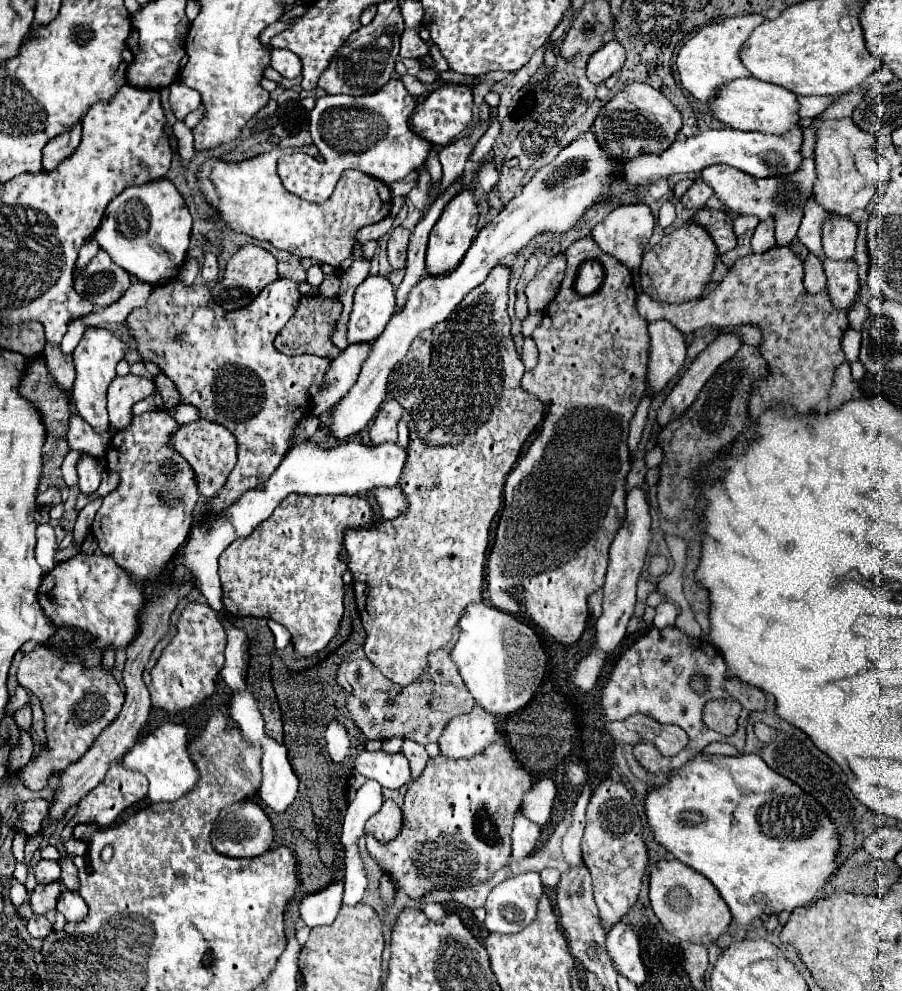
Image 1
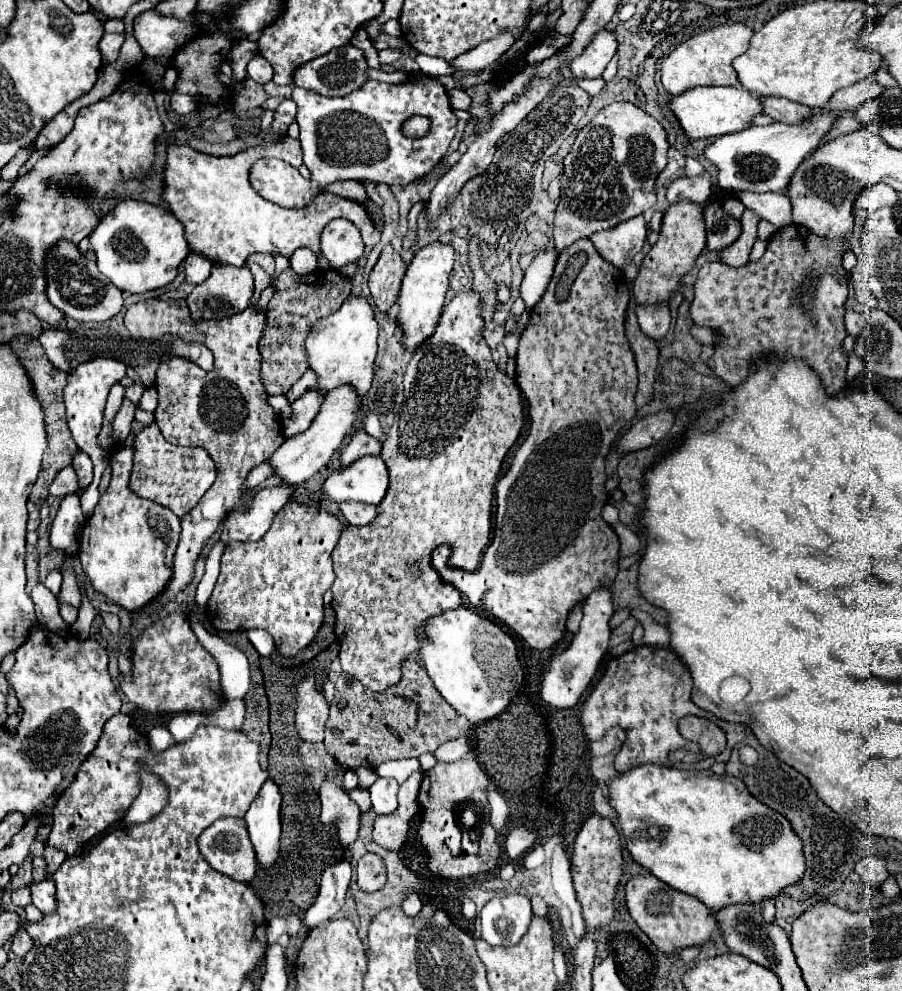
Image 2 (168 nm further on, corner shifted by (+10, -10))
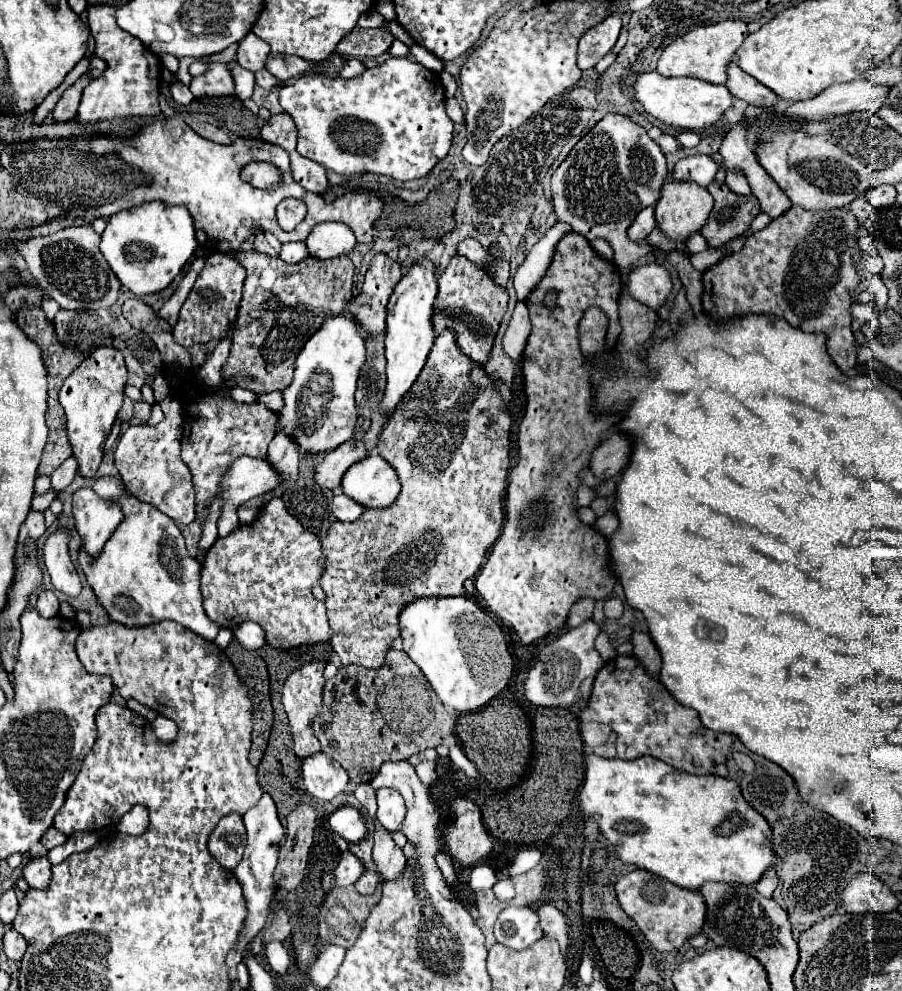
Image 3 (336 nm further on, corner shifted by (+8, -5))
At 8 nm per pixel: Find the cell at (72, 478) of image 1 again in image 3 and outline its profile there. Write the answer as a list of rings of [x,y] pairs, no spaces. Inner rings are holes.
[[[69,457],[51,475],[51,487],[53,487],[53,491],[57,491],[57,493],[63,491],[75,479],[75,475],[77,475],[77,463],[75,463],[75,459]]]

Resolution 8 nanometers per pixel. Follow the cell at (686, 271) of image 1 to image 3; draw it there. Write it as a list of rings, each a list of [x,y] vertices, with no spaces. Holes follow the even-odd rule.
[[[665,183],[661,189],[661,199],[655,205],[655,219],[657,227],[671,239],[671,241],[681,241],[685,243],[691,235],[699,233],[701,227],[705,225],[709,213],[713,209],[713,197],[709,195],[707,189],[701,189],[697,183]]]

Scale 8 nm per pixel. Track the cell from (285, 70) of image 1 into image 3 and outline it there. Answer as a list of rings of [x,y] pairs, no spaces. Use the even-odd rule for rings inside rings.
[[[249,33],[237,49],[237,63],[253,73],[265,69],[265,61],[269,57],[269,45],[255,37],[255,33]]]

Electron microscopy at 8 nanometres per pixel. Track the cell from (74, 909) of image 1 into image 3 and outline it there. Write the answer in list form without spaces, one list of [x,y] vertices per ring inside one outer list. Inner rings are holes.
[[[47,857],[33,859],[23,867],[23,875],[31,889],[47,889],[51,879],[51,863],[47,861]]]

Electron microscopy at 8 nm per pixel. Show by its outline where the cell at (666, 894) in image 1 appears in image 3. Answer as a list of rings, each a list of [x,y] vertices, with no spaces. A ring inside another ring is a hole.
[[[635,869],[627,875],[623,875],[615,883],[615,891],[617,891],[617,899],[623,907],[623,911],[639,925],[641,933],[661,953],[679,949],[685,943],[685,939],[701,933],[701,929],[705,925],[707,907],[705,907],[701,893],[677,887],[677,885],[669,883],[667,879],[661,879],[645,869]]]

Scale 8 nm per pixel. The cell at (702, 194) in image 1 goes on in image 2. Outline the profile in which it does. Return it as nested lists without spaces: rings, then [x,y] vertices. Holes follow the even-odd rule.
[[[709,172],[701,174],[701,176],[683,176],[673,180],[667,186],[667,200],[671,204],[683,202],[683,200],[691,200],[695,204],[705,204],[709,200],[713,192],[713,180],[709,176]]]

